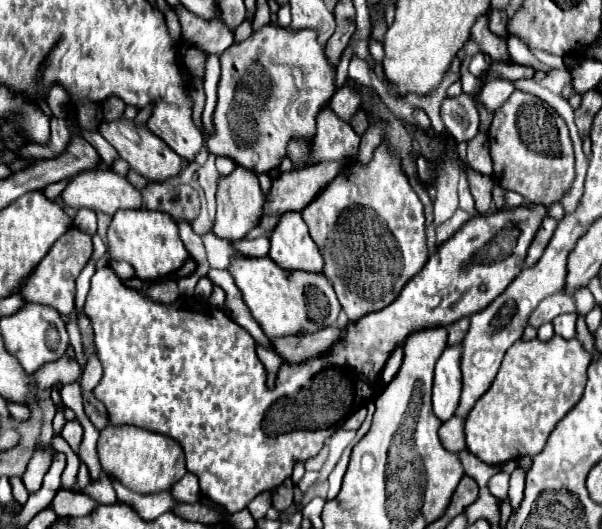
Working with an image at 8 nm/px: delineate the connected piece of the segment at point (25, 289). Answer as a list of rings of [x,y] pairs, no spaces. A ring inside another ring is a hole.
[[[72,226],[66,234],[62,234],[54,242],[54,246],[48,250],[48,254],[40,260],[40,264],[24,278],[24,282],[18,288],[18,294],[24,300],[54,306],[64,316],[70,316],[74,312],[74,294],[76,294],[74,282],[76,282],[80,270],[84,268],[84,264],[90,260],[90,256],[92,256],[92,238],[84,232],[80,232],[76,226]]]

